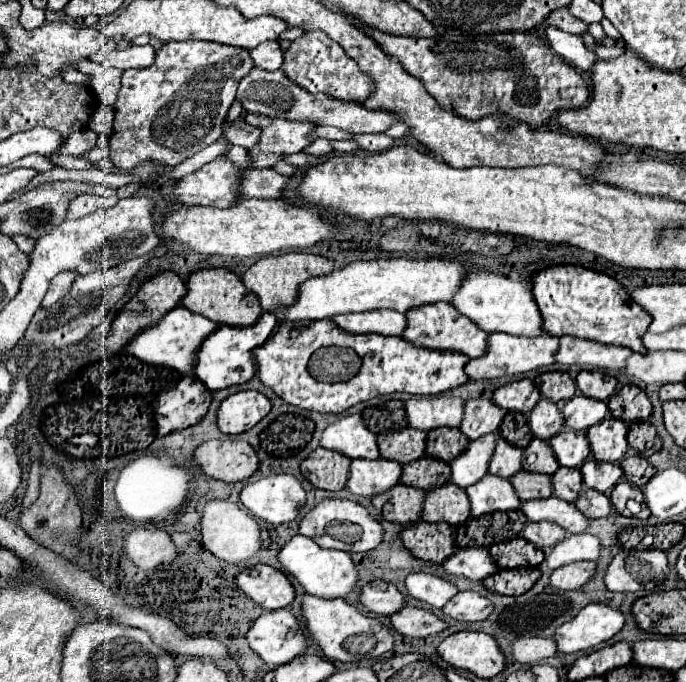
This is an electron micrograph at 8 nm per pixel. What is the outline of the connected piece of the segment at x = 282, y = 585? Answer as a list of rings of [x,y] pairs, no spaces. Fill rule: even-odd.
[[[254,565],[244,569],[238,577],[238,587],[264,609],[282,609],[294,601],[294,587],[290,579],[274,567]]]

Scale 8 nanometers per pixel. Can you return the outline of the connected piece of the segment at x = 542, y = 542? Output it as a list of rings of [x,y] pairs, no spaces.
[[[542,521],[542,523],[526,523],[526,529],[522,531],[522,537],[530,543],[534,543],[538,549],[546,549],[552,547],[556,543],[560,543],[566,537],[566,531],[562,527],[558,527],[556,523],[550,521]]]

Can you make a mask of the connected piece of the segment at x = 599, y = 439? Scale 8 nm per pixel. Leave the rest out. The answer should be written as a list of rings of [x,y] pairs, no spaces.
[[[606,417],[602,425],[594,425],[594,429],[588,429],[586,435],[590,439],[592,453],[598,461],[618,463],[624,459],[628,451],[626,433],[628,433],[628,427],[622,421],[614,417]]]

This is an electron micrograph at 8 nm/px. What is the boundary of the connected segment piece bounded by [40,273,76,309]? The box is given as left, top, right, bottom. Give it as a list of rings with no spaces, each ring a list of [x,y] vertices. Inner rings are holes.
[[[60,273],[58,277],[54,277],[52,283],[50,283],[48,293],[46,293],[44,299],[42,299],[42,305],[40,305],[40,307],[42,307],[42,309],[52,307],[60,297],[64,297],[64,295],[70,291],[74,279],[76,279],[76,273]]]

